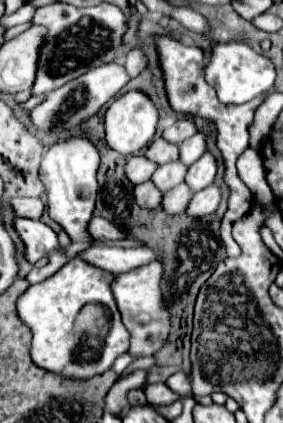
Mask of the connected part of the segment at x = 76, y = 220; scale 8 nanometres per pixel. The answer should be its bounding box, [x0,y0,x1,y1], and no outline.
[26,138,100,284]

